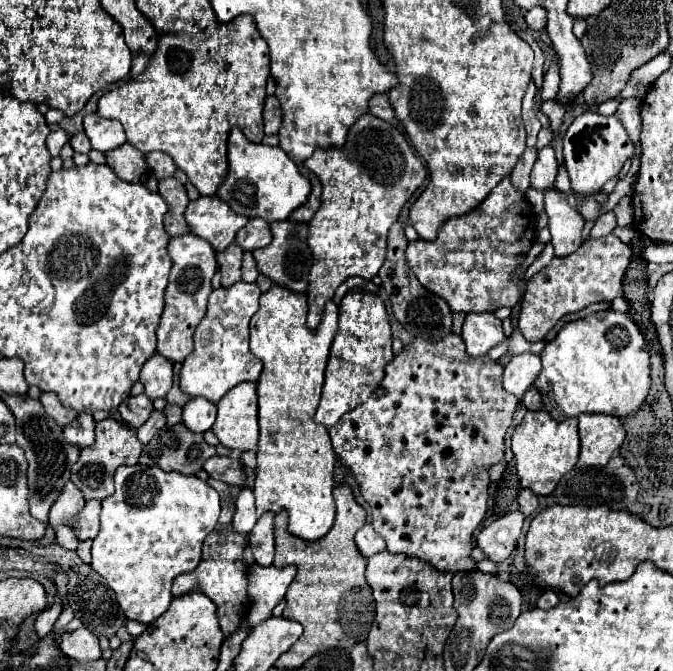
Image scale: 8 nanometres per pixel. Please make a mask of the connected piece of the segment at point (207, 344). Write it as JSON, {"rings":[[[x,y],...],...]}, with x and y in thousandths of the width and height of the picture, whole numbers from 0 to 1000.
{"rings":[[[349,422],[346,428],[325,428],[311,440],[308,466],[287,496],[290,520],[272,538],[269,583],[281,592],[305,592],[322,601],[340,580],[358,568],[382,568],[391,541],[370,523],[370,478],[385,461],[388,434],[382,422]]]}

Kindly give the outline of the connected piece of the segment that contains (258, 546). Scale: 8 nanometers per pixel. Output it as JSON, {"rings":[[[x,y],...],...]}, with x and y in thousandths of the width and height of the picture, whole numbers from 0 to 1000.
{"rings":[[[397,762],[394,768],[385,770],[379,785],[370,794],[370,815],[379,827],[379,836],[388,845],[406,842],[406,827],[409,827],[409,809],[406,809],[406,765]]]}

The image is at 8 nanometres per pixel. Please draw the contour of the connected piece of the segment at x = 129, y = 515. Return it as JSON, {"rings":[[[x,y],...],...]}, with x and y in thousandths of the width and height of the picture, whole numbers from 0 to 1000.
{"rings":[[[198,693],[177,696],[168,708],[171,735],[153,747],[150,759],[150,788],[138,803],[138,836],[135,845],[150,860],[159,863],[162,875],[171,881],[174,899],[180,902],[189,923],[224,928],[242,917],[257,893],[254,872],[269,854],[287,851],[299,836],[299,812],[305,797],[322,782],[325,773],[325,735],[308,723],[308,717],[290,708],[269,708],[257,702],[239,702],[236,696]]]}

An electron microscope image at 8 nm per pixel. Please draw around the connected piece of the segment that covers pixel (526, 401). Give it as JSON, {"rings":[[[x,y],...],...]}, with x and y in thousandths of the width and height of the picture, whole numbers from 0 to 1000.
{"rings":[[[786,577],[786,583],[780,583],[771,601],[780,604],[783,610],[804,610],[804,586],[795,577]]]}

